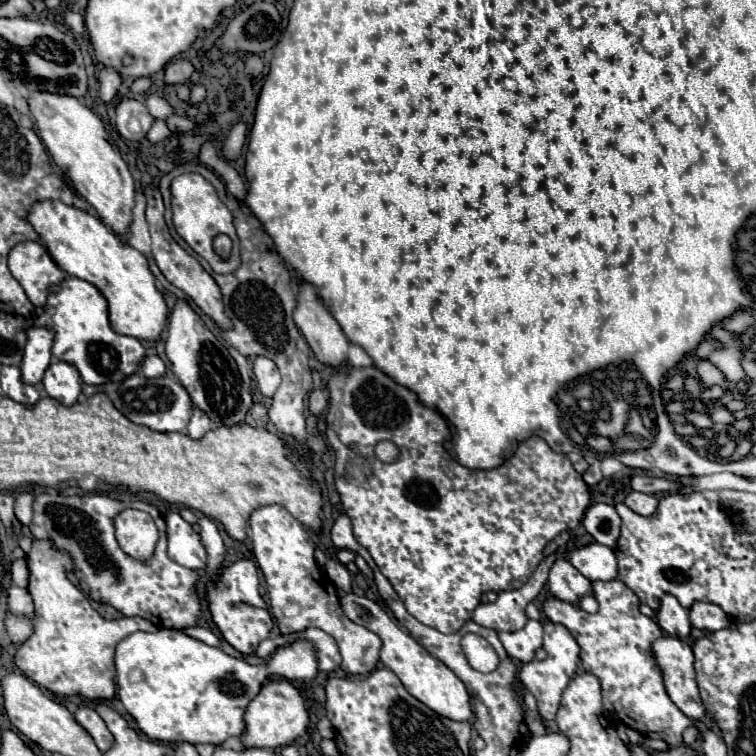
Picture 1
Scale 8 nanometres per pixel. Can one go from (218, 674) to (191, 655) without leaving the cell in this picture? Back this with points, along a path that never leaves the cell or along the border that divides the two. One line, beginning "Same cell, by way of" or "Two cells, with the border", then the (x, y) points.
Same cell, by way of (203, 663)

